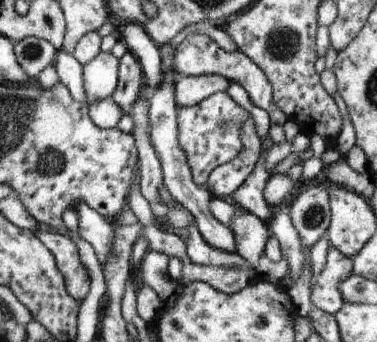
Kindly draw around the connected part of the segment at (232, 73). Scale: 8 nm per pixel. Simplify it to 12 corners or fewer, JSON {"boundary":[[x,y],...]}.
{"boundary":[[209,36],[177,46],[177,74],[221,74],[245,88],[271,124],[289,116],[275,104],[267,72],[245,52]]}

